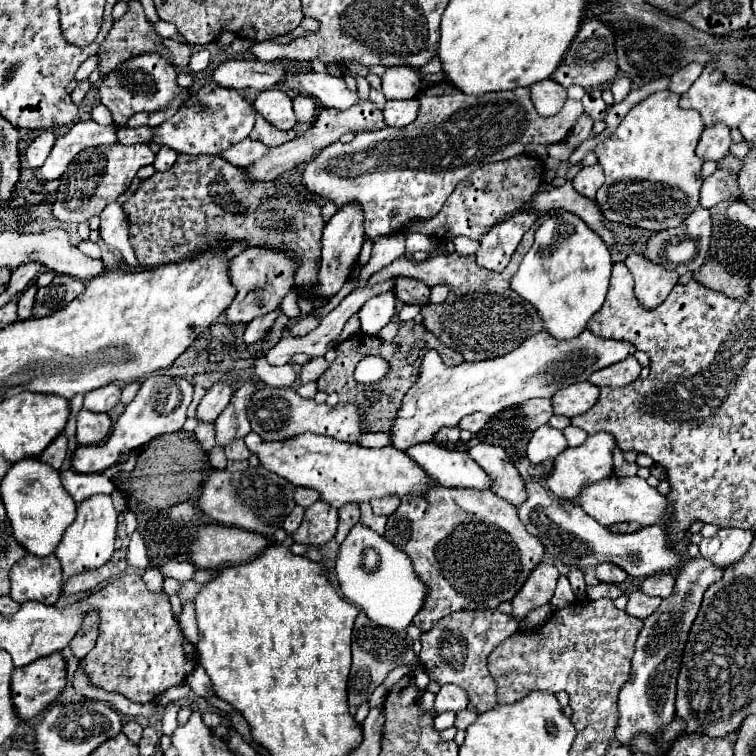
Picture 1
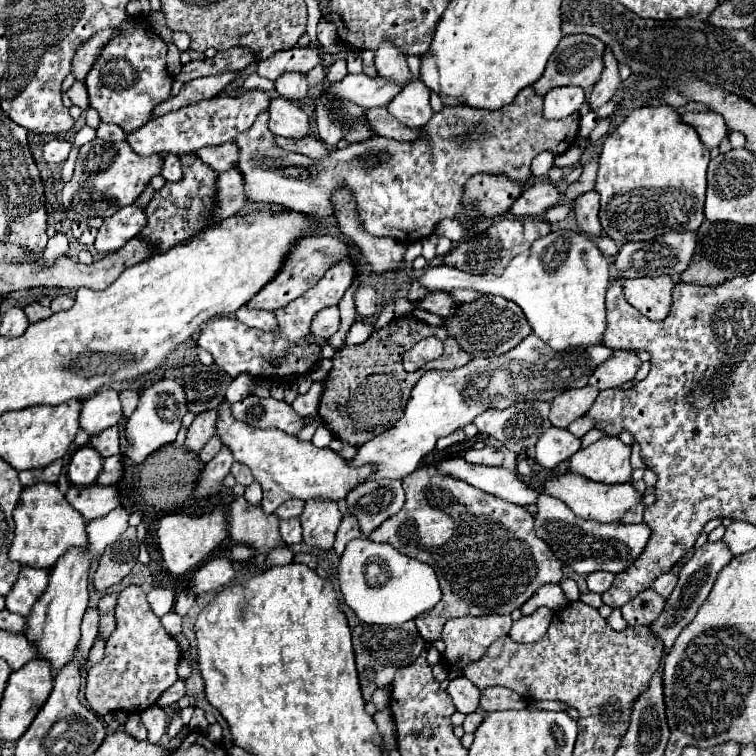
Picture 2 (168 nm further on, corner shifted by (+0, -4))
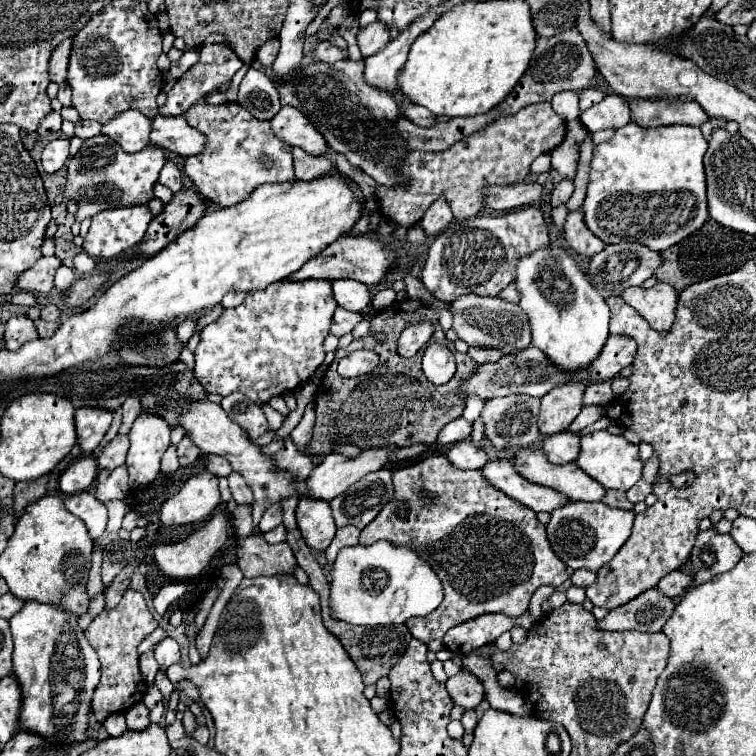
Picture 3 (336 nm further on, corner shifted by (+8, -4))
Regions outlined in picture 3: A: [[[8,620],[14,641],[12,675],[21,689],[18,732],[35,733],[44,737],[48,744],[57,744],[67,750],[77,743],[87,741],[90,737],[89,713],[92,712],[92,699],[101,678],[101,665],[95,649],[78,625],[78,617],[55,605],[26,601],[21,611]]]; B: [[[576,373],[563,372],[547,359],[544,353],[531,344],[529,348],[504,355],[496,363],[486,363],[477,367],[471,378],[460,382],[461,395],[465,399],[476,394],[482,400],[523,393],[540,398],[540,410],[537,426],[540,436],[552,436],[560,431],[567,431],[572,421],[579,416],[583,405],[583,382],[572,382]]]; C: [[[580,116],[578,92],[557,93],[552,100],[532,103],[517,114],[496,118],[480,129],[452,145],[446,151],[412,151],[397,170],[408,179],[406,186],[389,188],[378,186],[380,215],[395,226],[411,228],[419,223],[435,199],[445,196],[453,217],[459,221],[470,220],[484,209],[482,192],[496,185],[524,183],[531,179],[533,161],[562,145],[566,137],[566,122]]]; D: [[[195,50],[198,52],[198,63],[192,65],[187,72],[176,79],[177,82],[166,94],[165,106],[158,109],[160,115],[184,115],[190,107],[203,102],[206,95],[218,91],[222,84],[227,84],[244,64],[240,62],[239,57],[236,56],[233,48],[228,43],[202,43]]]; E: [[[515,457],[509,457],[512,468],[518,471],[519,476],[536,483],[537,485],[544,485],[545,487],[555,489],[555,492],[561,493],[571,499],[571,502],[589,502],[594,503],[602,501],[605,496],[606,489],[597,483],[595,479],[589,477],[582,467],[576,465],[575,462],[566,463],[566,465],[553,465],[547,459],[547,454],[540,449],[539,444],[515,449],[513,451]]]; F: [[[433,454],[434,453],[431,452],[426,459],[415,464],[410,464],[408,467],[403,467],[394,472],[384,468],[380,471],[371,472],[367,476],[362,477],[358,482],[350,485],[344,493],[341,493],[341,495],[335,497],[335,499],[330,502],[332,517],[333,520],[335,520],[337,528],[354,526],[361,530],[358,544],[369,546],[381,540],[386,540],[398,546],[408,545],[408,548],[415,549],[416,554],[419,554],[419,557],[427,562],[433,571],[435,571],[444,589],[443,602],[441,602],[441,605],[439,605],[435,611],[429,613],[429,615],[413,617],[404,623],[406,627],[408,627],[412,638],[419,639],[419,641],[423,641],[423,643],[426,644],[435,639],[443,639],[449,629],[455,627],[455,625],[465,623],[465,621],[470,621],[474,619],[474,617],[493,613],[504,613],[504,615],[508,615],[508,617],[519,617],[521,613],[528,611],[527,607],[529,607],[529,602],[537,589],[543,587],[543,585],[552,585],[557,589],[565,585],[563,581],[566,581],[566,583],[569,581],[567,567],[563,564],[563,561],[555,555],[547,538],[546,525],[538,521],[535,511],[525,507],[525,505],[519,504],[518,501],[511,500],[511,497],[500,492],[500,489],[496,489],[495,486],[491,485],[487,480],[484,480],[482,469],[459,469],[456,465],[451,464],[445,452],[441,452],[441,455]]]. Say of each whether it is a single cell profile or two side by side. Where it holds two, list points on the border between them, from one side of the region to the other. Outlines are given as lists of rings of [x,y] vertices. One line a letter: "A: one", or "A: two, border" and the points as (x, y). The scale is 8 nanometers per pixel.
A: one
B: two, border (571, 382), (568, 381), (554, 386), (540, 398)
C: two, border (552, 100), (552, 109), (566, 121)
D: one
E: one
F: two, border (392, 472), (392, 497), (361, 530)

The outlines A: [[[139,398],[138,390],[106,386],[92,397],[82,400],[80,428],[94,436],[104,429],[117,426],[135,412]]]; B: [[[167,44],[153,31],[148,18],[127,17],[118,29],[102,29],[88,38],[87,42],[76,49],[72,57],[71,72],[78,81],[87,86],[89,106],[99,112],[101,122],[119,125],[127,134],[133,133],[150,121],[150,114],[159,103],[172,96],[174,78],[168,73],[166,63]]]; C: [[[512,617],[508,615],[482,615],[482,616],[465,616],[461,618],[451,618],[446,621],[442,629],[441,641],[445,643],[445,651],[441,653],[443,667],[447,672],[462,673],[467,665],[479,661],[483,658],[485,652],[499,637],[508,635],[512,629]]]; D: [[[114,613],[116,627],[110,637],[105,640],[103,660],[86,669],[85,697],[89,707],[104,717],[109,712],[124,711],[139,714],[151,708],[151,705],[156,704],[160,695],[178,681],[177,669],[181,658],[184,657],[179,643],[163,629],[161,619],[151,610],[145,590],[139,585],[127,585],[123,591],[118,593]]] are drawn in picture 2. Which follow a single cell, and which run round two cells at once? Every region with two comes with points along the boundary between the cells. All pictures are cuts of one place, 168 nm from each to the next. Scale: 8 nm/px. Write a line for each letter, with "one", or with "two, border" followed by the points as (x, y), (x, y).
A: two, border (119, 389), (118, 397), (123, 418)
B: two, border (119, 29), (117, 36), (113, 37), (99, 51), (95, 62), (84, 80)
C: one
D: one

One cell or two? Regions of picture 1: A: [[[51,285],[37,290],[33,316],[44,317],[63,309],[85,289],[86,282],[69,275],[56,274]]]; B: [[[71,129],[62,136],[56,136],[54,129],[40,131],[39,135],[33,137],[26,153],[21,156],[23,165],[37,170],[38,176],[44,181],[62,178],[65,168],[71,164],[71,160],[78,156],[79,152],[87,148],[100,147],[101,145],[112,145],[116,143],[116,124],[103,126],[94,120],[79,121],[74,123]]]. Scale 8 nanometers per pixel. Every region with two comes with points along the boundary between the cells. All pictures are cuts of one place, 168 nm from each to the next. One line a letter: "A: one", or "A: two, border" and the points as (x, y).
A: one
B: two, border (57, 137), (44, 162), (36, 169)

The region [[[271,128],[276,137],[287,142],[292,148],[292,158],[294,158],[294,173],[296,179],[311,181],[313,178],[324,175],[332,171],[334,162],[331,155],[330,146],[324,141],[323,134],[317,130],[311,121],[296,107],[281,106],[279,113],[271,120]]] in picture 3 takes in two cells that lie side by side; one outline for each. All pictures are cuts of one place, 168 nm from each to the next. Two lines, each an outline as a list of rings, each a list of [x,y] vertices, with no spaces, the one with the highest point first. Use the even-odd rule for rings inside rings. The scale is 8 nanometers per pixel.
[[[281,106],[270,123],[275,136],[287,142],[291,148],[299,147],[315,157],[331,155],[323,134],[296,107]]]
[[[292,147],[294,158],[294,173],[296,179],[311,181],[313,178],[324,175],[334,168],[333,159],[329,156],[317,156],[305,153],[299,147]]]

